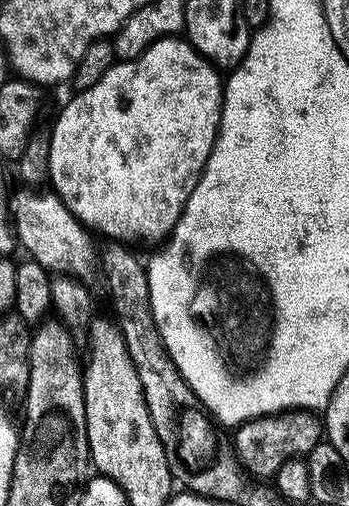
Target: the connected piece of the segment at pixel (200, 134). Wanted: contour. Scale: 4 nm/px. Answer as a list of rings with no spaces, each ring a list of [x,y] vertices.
[[[165,36],[162,40],[157,40],[142,56],[135,60],[120,61],[113,65],[99,82],[87,90],[77,92],[74,100],[69,100],[65,104],[65,109],[57,116],[53,128],[49,132],[50,136],[50,168],[49,181],[52,191],[56,193],[58,199],[63,201],[67,210],[81,224],[89,229],[90,233],[98,237],[109,236],[110,241],[120,242],[126,246],[138,246],[137,244],[157,244],[168,240],[173,233],[174,226],[179,222],[179,218],[185,209],[187,198],[191,198],[191,190],[199,182],[203,170],[207,166],[207,158],[213,149],[213,143],[217,137],[217,127],[221,125],[221,98],[223,95],[223,76],[218,69],[214,68],[209,61],[193,48],[188,39],[177,36]]]

